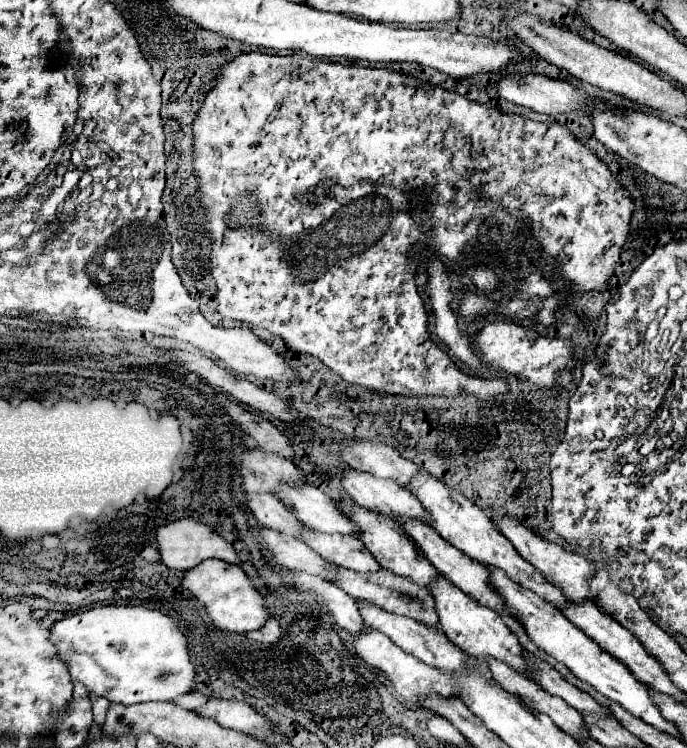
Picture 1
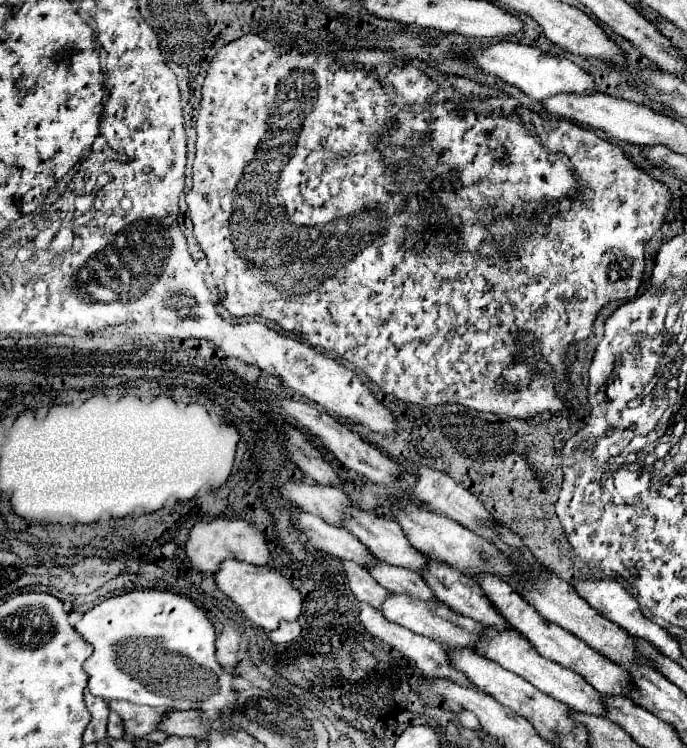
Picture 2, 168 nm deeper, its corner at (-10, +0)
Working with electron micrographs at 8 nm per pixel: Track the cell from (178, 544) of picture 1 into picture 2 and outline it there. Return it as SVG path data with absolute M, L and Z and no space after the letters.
M210 520L210 522L196 522L190 530L190 536L186 540L186 556L192 562L194 568L202 572L216 572L220 560L234 558L242 560L254 566L264 566L268 562L268 548L264 536L246 520Z

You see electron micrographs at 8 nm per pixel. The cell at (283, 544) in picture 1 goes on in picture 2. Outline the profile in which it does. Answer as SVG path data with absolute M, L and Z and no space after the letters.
M340 560L340 562L342 562L346 582L348 582L352 594L360 602L366 602L366 604L372 604L374 608L380 608L380 604L388 596L386 588L380 588L380 584L376 584L376 580L372 580L372 576L368 576L366 568L362 568L360 564L356 564L352 560Z

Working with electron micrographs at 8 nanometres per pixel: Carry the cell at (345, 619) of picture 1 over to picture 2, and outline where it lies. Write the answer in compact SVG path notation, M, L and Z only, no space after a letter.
M358 602L358 610L360 610L358 620L360 620L362 628L364 628L370 636L374 636L376 640L380 640L380 642L388 644L390 648L396 648L398 652L402 652L410 662L418 664L418 670L420 670L422 674L428 674L428 676L444 676L444 678L456 680L458 684L468 684L466 676L460 676L460 672L456 672L454 668L450 668L448 656L446 656L444 648L440 646L440 642L436 642L436 640L432 640L432 638L426 638L426 636L420 636L420 634L414 634L412 630L402 628L400 624L388 622L388 620L382 616L382 612L378 612L376 608L372 608L372 606L366 604L366 602Z

